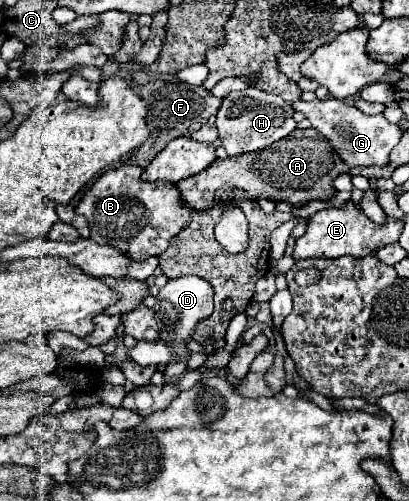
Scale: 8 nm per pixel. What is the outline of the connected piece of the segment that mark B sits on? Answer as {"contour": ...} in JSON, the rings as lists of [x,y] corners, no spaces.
{"contour":[[[122,165],[118,169],[110,169],[106,171],[80,199],[76,213],[84,215],[88,225],[90,225],[90,239],[96,241],[98,245],[112,245],[116,249],[120,249],[124,255],[128,255],[134,261],[146,261],[152,255],[160,255],[170,239],[182,229],[186,227],[186,221],[190,221],[190,209],[182,203],[180,193],[176,189],[174,183],[166,183],[166,181],[142,181],[142,167],[138,165]]]}

